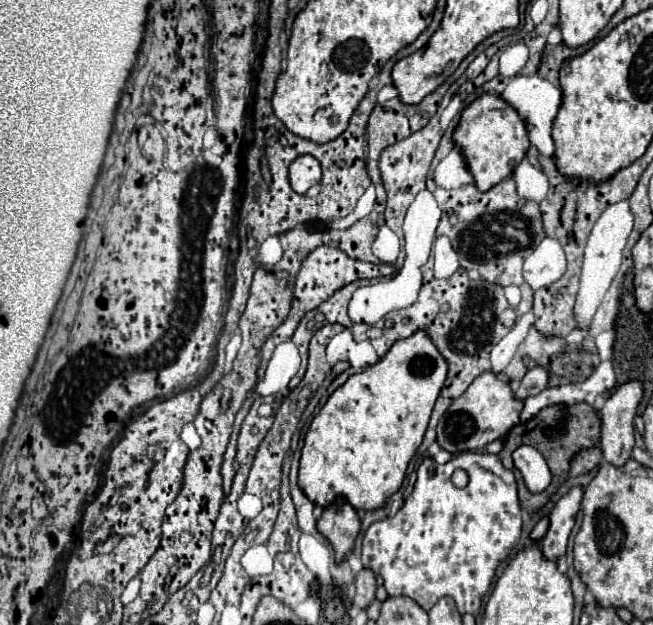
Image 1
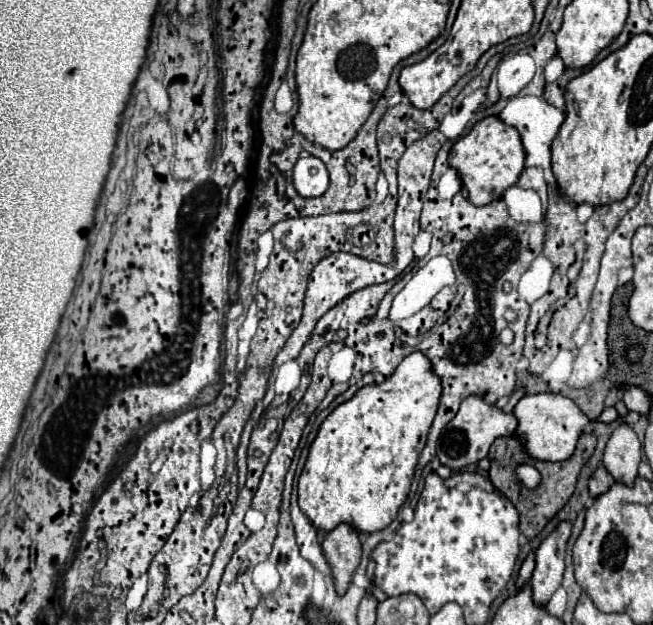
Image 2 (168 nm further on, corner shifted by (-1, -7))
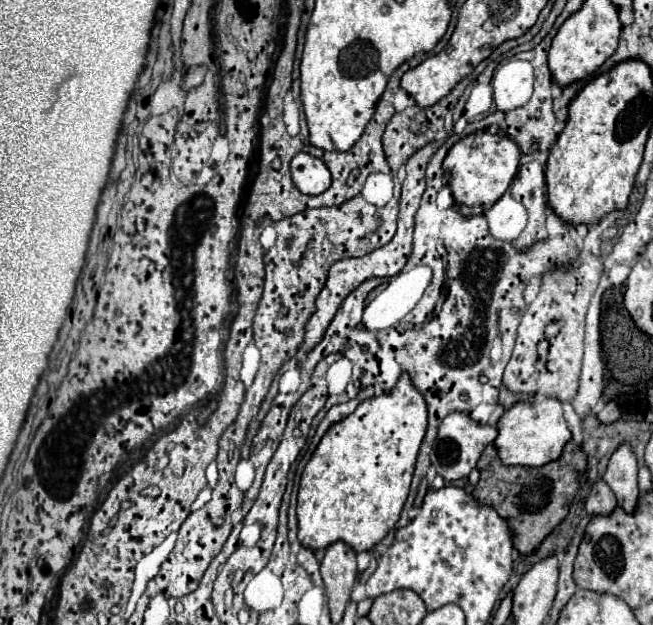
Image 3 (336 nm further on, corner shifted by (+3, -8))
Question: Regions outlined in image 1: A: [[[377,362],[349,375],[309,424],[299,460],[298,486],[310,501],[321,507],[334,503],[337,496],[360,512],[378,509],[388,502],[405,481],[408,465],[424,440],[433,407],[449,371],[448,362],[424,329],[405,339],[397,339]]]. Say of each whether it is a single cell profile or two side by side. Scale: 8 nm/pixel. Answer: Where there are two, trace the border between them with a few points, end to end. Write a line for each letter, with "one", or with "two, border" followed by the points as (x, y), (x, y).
A: one

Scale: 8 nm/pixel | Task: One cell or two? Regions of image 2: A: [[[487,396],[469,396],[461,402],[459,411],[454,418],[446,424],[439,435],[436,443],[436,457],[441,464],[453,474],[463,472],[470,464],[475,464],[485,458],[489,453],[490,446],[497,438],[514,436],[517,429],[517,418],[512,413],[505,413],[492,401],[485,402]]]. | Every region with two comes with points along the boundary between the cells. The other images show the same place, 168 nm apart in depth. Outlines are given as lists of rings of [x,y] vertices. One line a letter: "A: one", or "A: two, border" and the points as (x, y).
A: one

